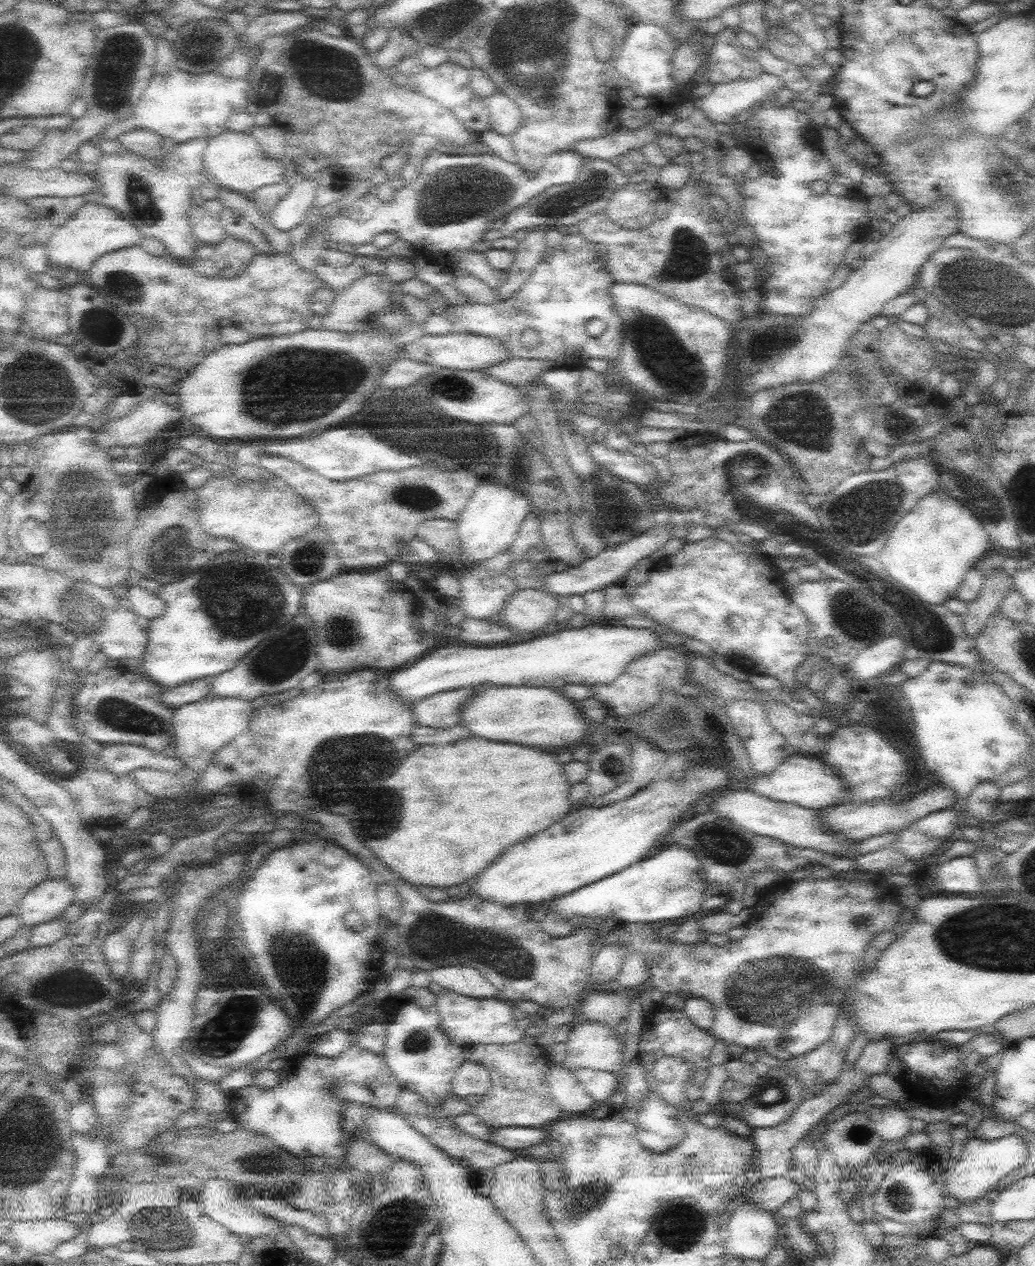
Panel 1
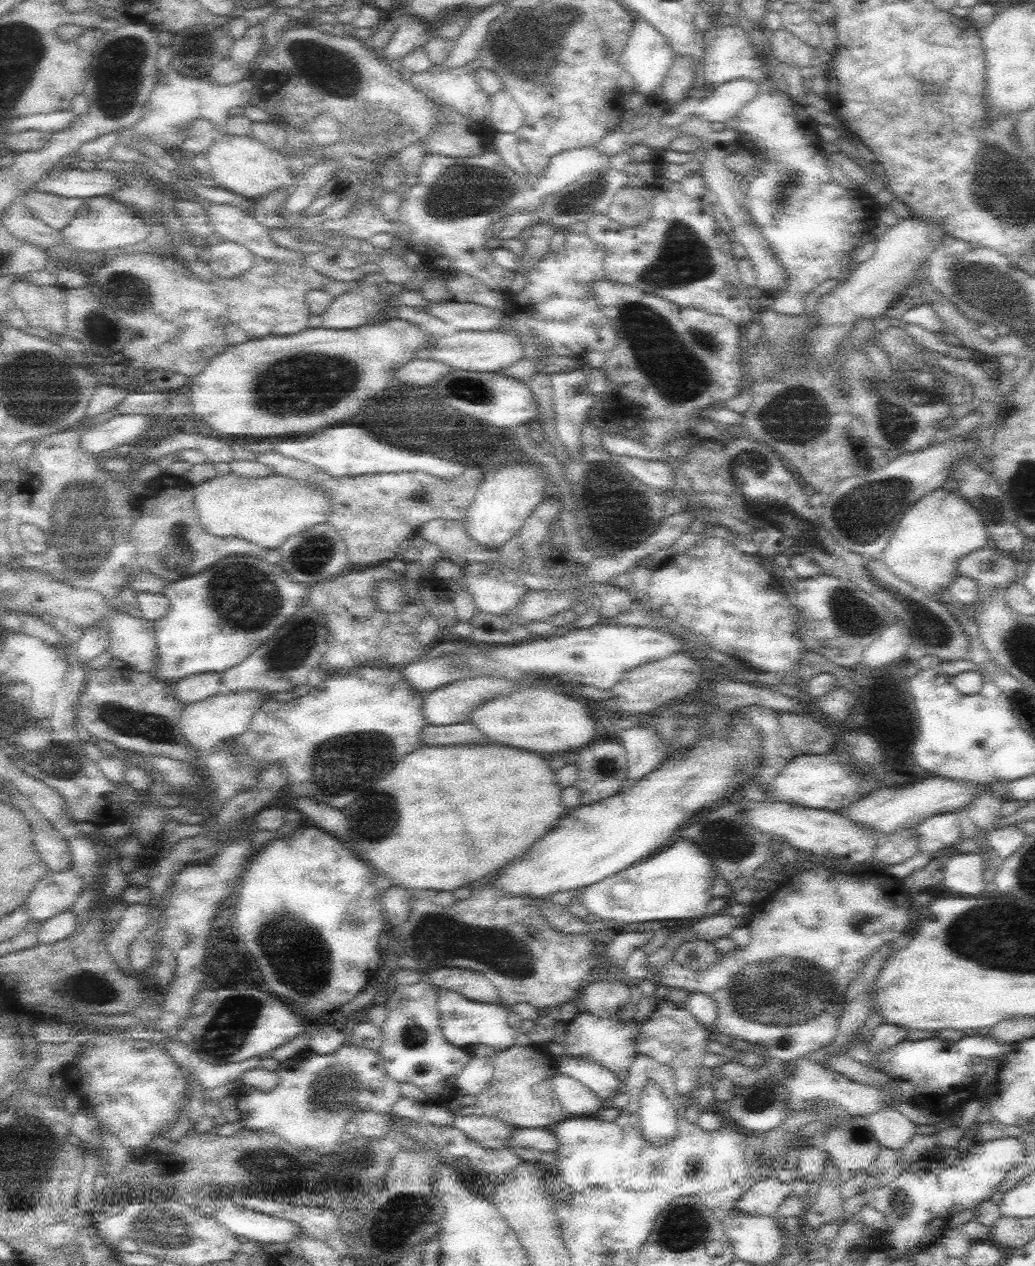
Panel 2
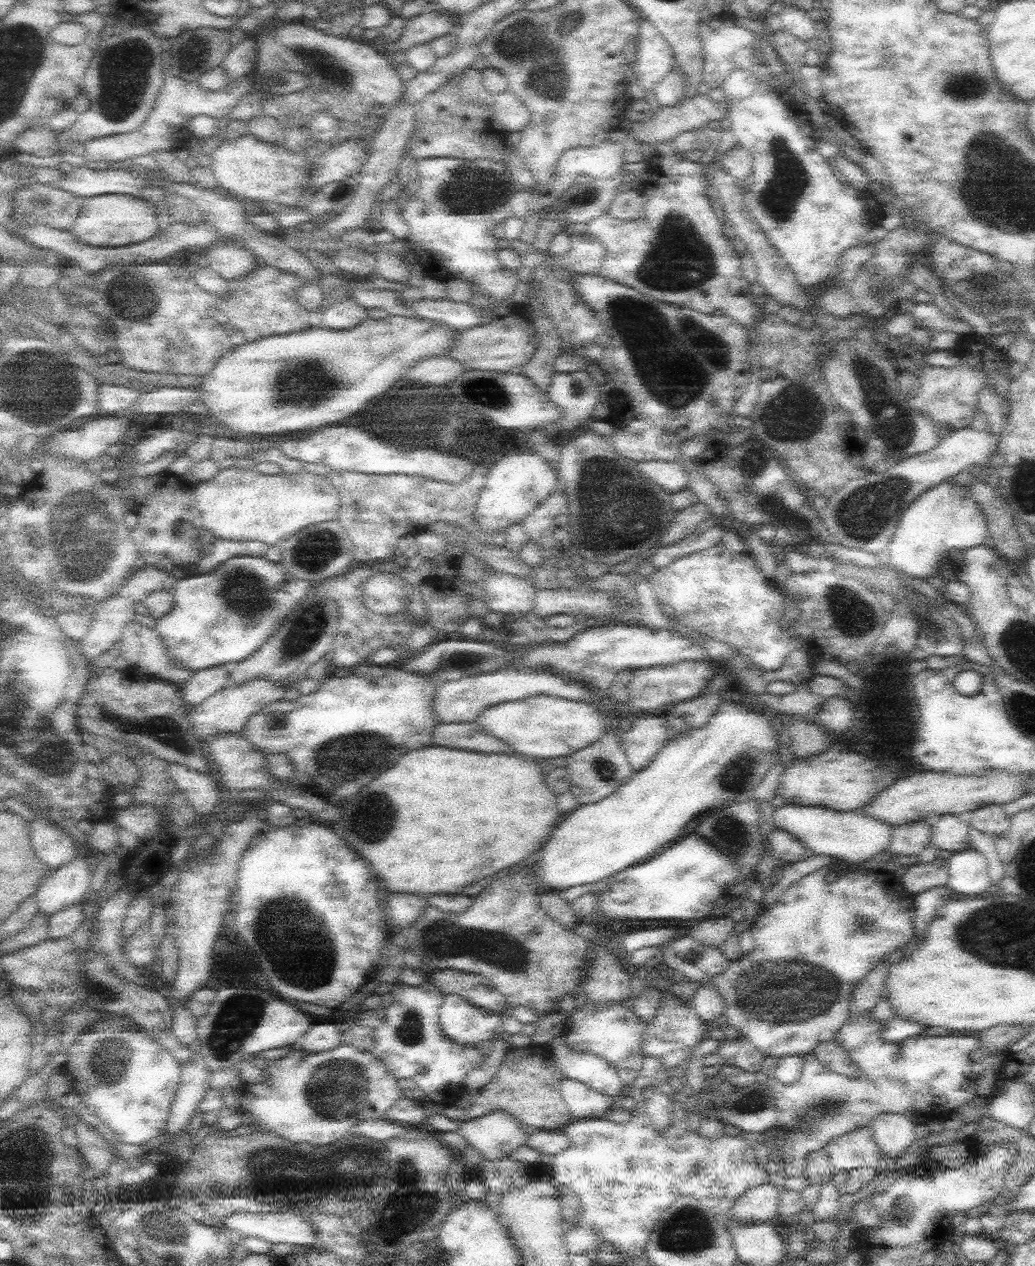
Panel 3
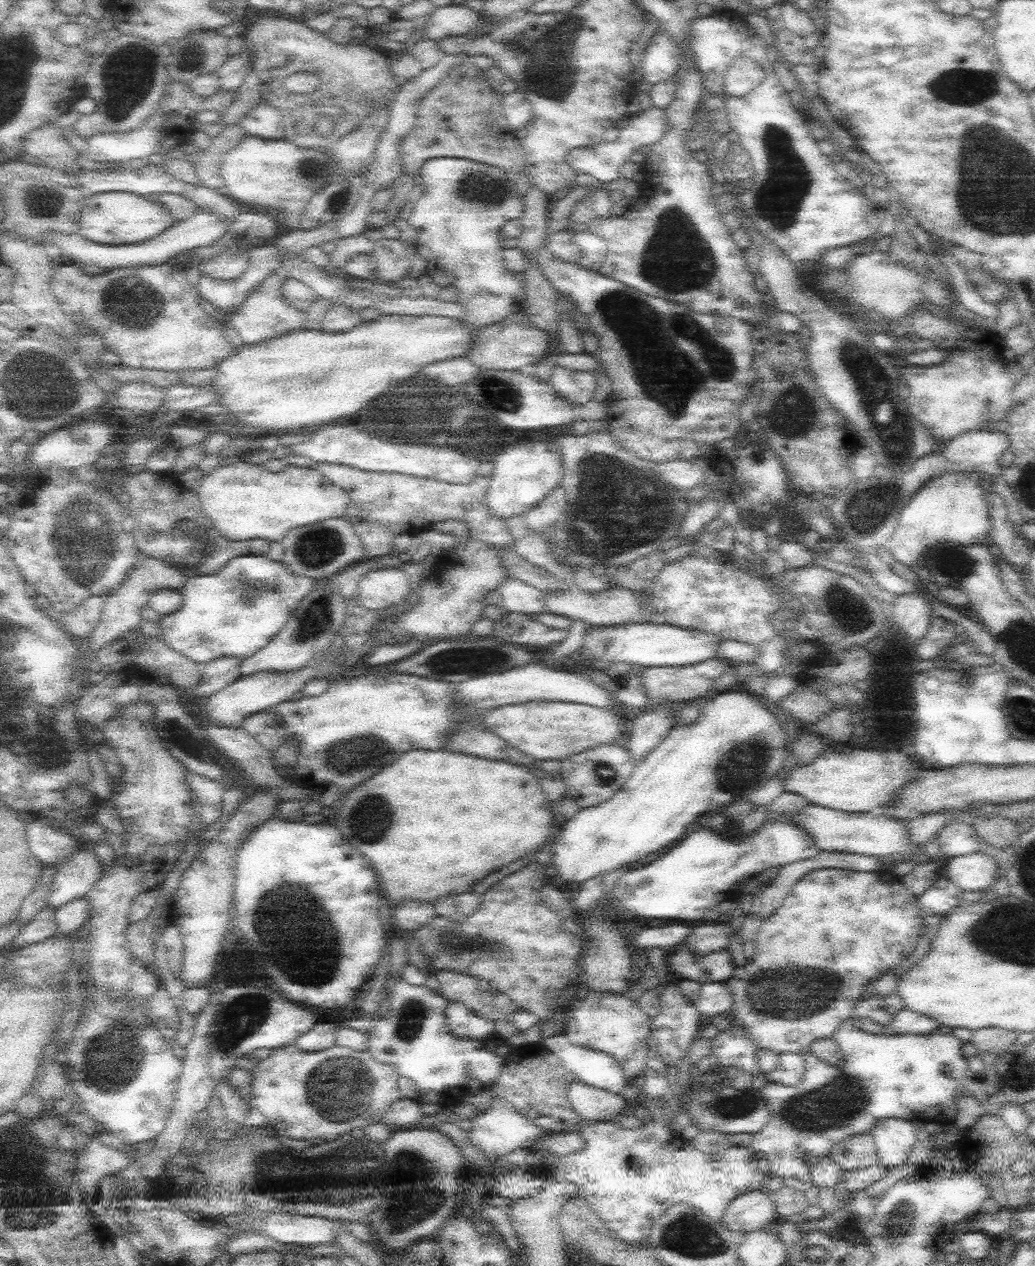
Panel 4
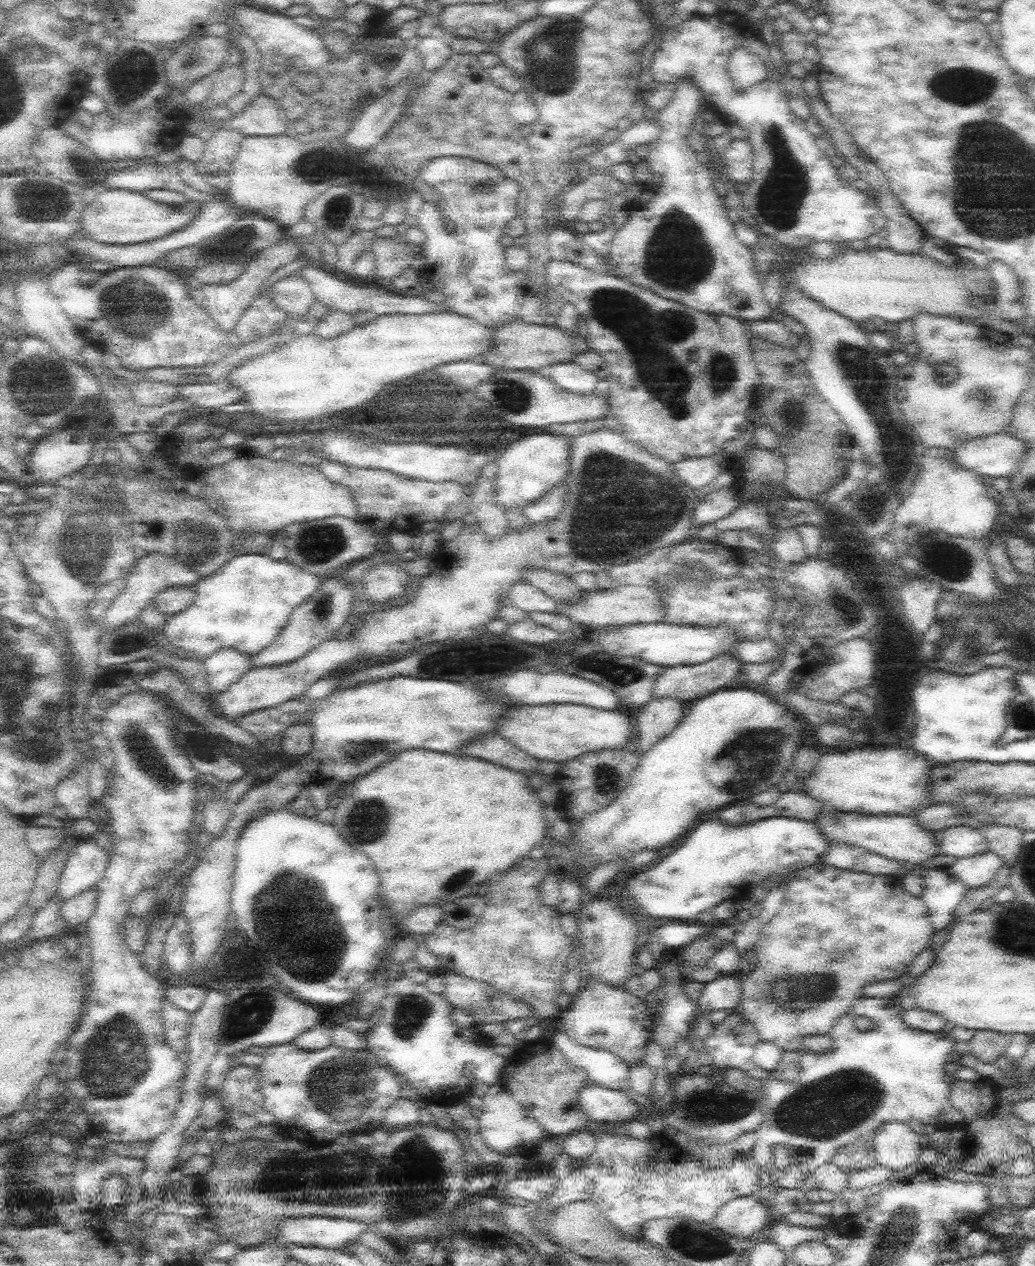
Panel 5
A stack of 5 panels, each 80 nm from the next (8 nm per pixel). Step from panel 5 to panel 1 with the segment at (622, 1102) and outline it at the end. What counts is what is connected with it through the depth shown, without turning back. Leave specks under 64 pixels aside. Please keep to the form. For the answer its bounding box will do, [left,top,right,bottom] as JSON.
[546,1063,594,1114]

